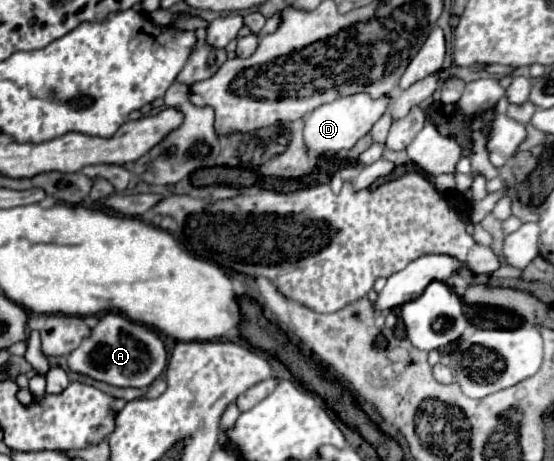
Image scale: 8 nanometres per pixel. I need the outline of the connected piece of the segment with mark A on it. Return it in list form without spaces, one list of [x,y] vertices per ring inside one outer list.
[[[106,313],[92,329],[90,339],[84,339],[80,347],[68,355],[70,371],[88,375],[114,387],[148,387],[162,375],[166,361],[166,349],[160,337],[120,313]]]

